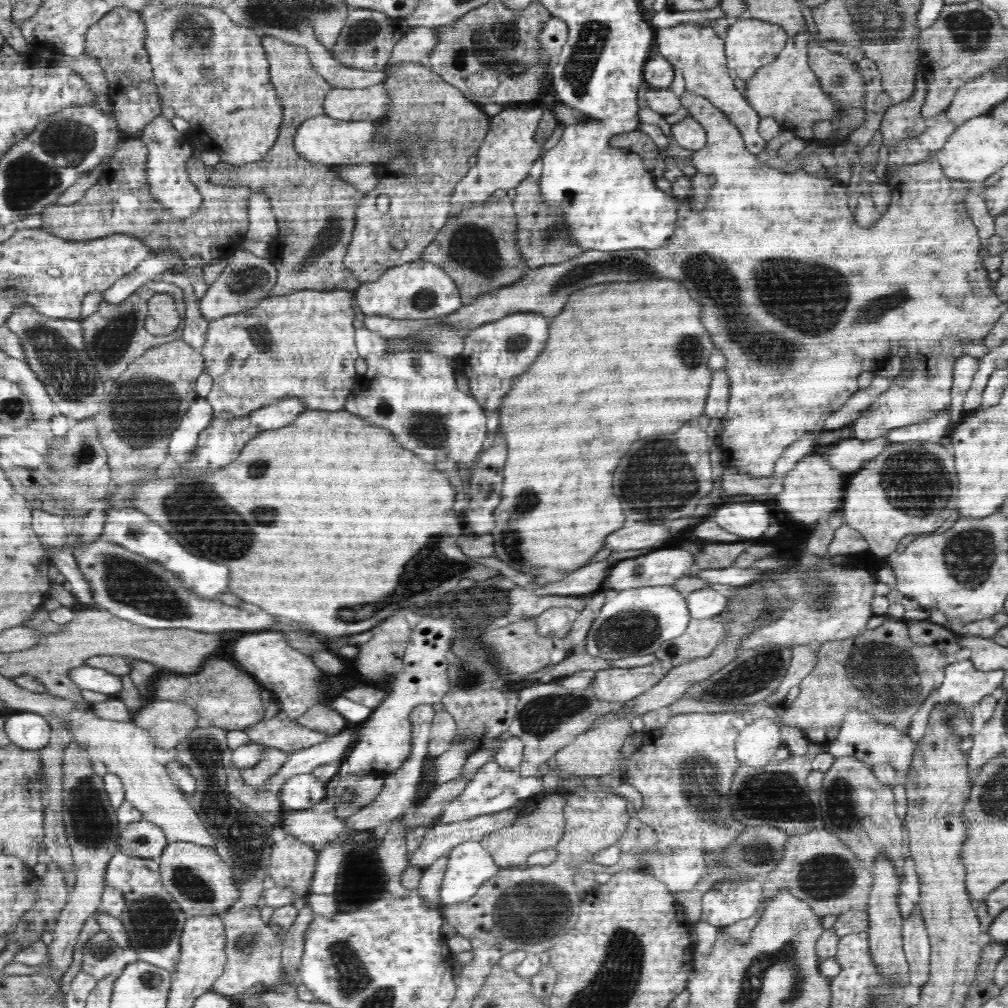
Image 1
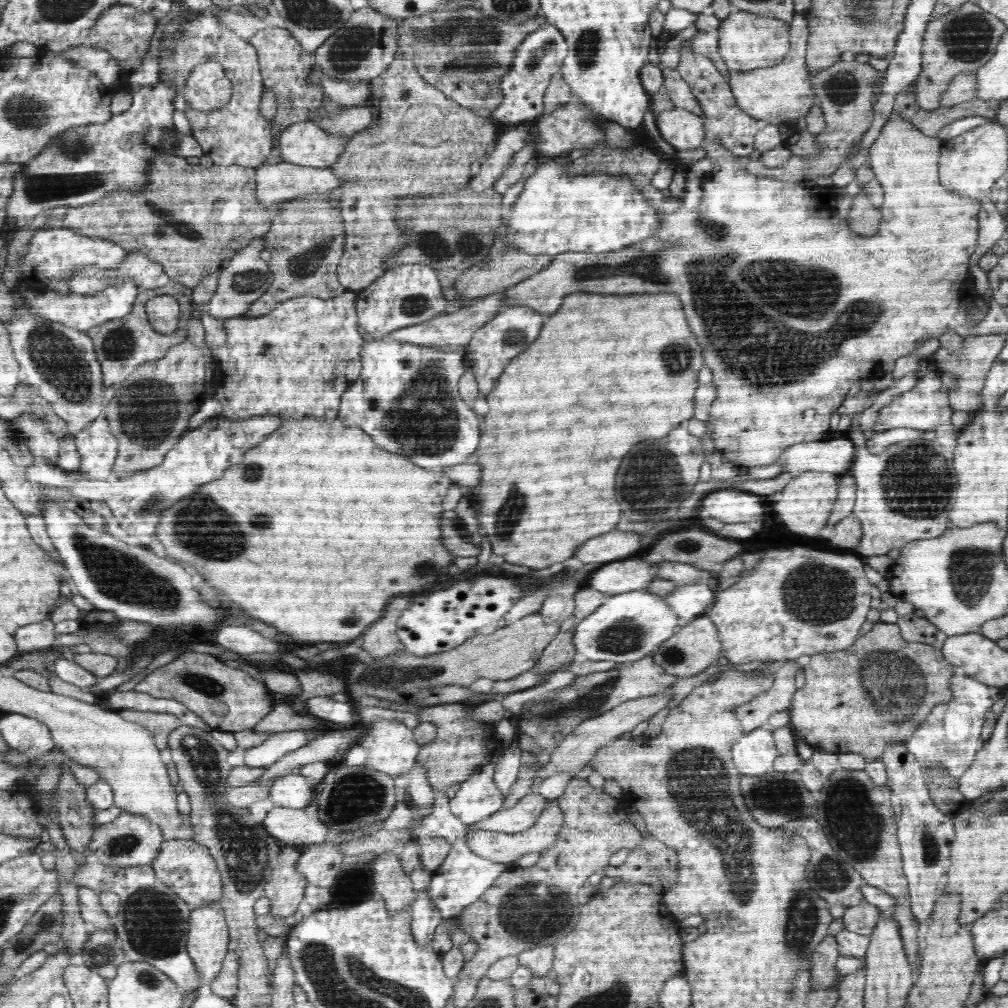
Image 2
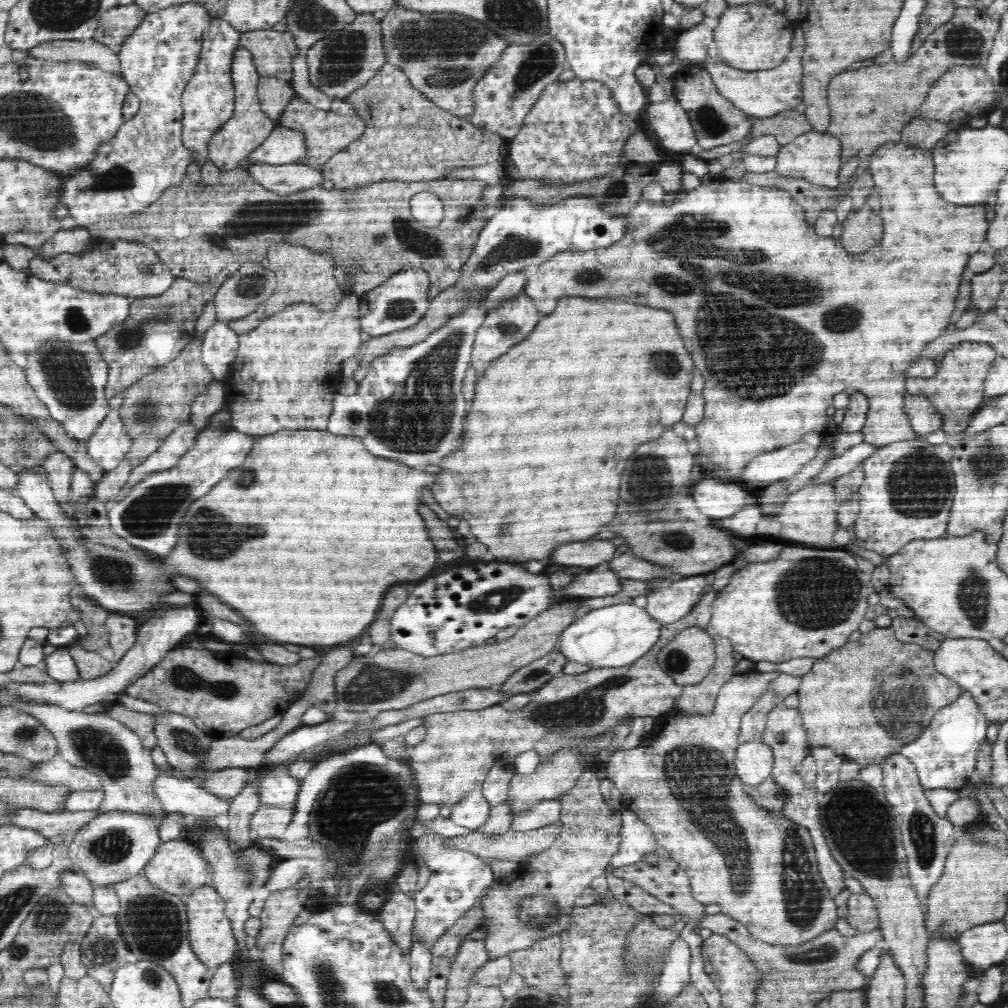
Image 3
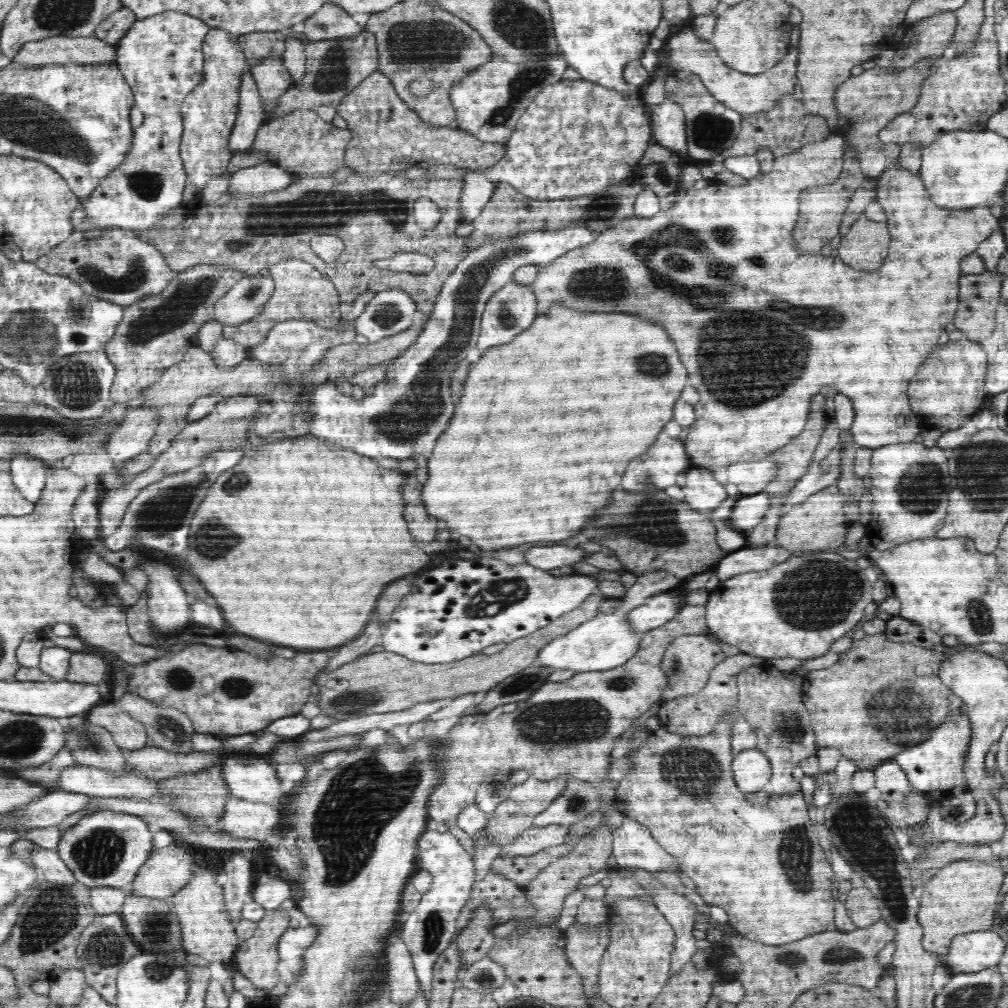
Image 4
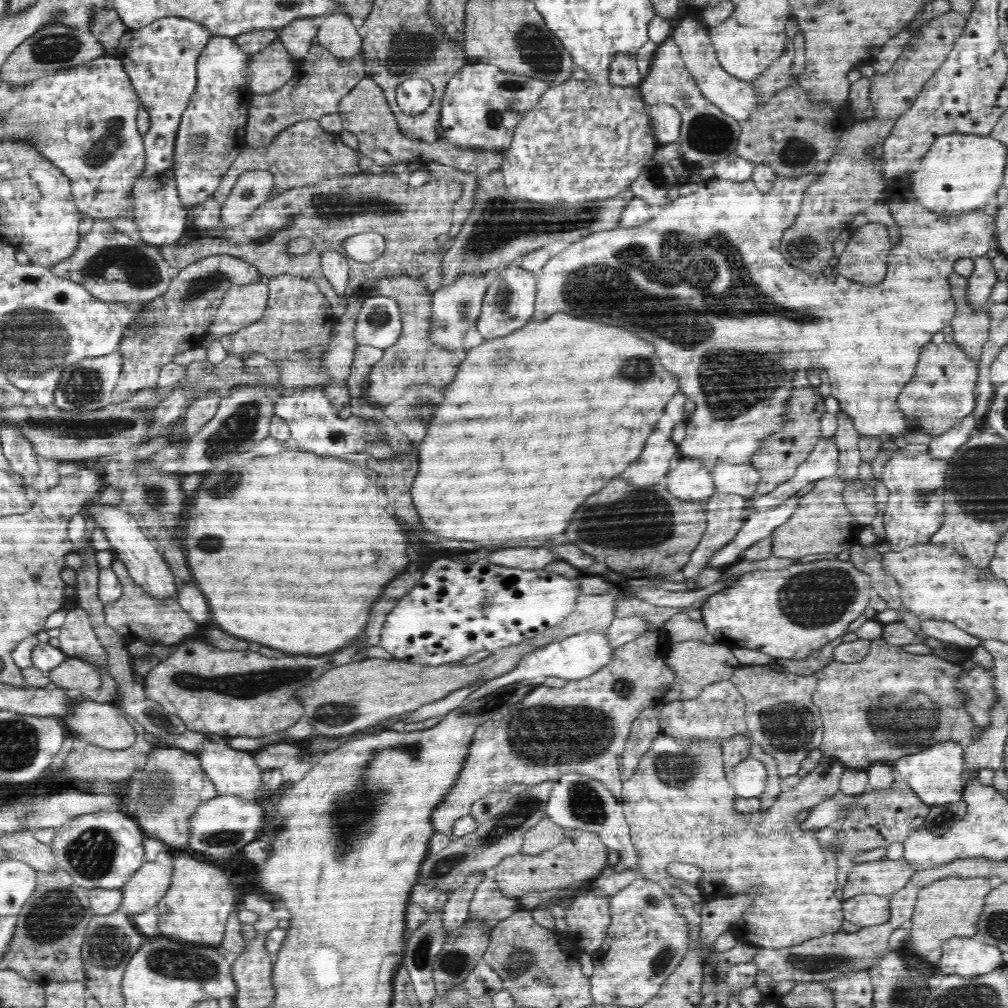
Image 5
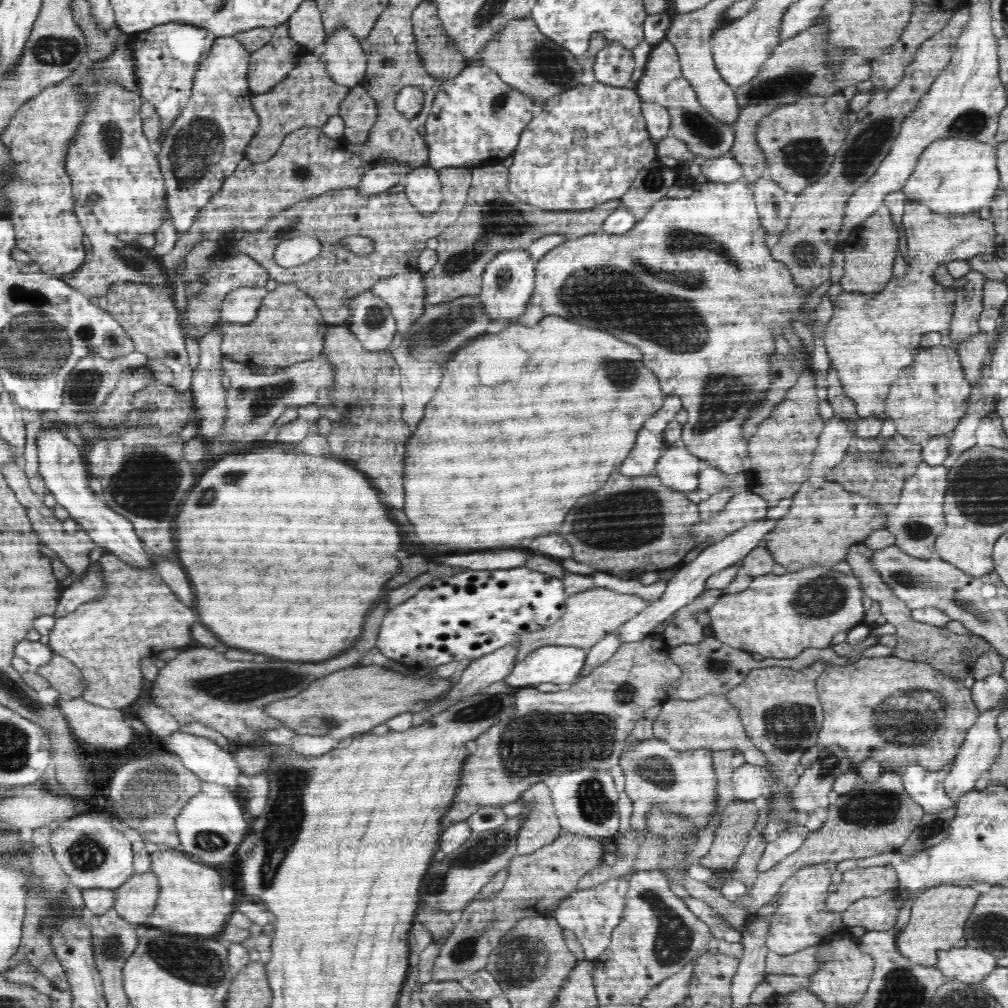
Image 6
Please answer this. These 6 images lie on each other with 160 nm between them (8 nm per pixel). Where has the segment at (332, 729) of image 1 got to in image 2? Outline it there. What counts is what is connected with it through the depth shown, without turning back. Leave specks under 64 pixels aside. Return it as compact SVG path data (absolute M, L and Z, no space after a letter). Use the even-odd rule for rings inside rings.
M286 702L274 705L269 713L256 723L254 732L281 733L288 731L301 731L324 729L324 720L311 714L296 713Z

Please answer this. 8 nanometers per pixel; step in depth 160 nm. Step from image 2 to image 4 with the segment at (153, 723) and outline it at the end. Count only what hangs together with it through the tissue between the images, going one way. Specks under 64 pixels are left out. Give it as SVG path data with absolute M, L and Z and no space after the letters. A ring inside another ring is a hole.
M119 702L93 706L86 712L86 720L104 726L126 751L145 748L147 729L138 719L132 718Z

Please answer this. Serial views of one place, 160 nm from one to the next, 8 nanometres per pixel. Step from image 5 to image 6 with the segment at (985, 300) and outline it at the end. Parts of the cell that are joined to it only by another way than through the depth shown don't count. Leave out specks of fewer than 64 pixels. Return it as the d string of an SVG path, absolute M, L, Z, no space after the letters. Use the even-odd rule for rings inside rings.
M975 270L955 279L957 297L948 328L950 344L954 348L981 332L978 321L983 311L983 284L986 281L987 278Z

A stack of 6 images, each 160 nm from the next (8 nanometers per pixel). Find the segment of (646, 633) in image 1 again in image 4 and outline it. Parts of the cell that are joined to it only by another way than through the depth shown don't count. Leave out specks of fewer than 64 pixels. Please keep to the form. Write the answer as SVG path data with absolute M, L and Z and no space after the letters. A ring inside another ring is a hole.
M618 612L598 614L596 618L592 618L592 620L584 622L584 624L580 624L580 626L576 626L576 628L570 630L568 634L555 638L552 642L543 646L533 664L536 666L548 666L552 670L573 670L576 673L603 671L622 666L627 660L630 660L631 656L634 656L634 653L639 647L642 635L645 633L632 632L628 621L625 619L626 617L627 615Z

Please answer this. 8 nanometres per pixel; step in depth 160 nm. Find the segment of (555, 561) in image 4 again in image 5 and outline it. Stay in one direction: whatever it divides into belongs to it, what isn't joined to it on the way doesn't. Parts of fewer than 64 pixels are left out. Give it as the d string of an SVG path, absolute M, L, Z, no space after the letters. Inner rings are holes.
M506 548L500 552L492 552L486 560L498 566L534 570L534 568L545 568L546 564L558 560L558 556L548 552L546 548Z

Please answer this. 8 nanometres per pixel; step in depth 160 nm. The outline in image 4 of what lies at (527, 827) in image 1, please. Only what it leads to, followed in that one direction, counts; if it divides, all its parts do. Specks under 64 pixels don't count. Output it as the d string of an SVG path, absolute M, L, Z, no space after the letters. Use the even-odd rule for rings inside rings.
M565 825L532 826L518 835L513 842L506 843L501 848L500 856L519 857L536 854L548 847L562 844L567 839L568 831Z

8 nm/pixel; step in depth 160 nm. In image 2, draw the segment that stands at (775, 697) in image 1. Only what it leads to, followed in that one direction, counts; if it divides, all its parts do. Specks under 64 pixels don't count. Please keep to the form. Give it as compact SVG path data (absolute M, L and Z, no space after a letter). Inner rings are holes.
M796 660L782 662L773 672L772 686L765 693L732 708L745 733L767 726L770 716L790 709L796 692L795 674L802 668Z

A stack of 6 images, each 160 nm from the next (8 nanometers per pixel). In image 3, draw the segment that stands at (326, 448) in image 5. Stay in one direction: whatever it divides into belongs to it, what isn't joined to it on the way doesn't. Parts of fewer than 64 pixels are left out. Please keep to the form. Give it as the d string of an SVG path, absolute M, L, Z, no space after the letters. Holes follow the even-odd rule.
M518 195L486 221L458 281L463 281L466 291L470 293L484 287L493 289L506 275L524 270L532 264L542 264L555 254L614 245L628 234L624 214L606 211L604 203L598 198L591 198L591 195L570 196L560 202L535 202L535 199ZM480 296L468 310L454 316L422 342L409 347L393 347L392 351L370 359L370 367L365 378L359 382L356 393L338 393L332 401L332 412L325 429L332 434L358 435L372 454L381 458L396 458L396 462L404 462L405 466L414 469L424 470L430 464L440 464L446 454L458 448L464 432L462 424L468 410L460 384L471 364L476 331L482 326L486 313L486 296Z

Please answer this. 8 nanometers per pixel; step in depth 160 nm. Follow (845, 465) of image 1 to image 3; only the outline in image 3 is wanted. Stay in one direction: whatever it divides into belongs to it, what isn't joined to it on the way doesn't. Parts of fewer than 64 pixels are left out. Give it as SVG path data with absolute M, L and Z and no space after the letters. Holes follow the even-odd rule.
M801 440L780 450L762 452L756 456L752 466L744 466L740 480L744 480L746 486L768 486L782 478L788 480L800 472L804 464L816 458L816 453L816 447Z

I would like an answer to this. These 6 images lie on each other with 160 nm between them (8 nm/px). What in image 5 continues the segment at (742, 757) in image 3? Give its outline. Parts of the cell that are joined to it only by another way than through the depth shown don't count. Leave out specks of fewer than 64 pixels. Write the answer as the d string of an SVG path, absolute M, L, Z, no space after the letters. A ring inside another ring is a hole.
M751 756L736 764L730 776L734 776L734 790L738 792L737 797L759 797L765 790L767 777L765 764Z

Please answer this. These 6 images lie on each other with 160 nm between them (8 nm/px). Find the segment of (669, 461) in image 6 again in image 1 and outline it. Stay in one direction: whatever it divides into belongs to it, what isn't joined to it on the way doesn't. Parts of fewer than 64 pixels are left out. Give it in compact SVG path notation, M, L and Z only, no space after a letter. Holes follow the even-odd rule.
M726 502L712 512L712 518L718 526L744 538L760 538L770 526L770 512L762 502Z

